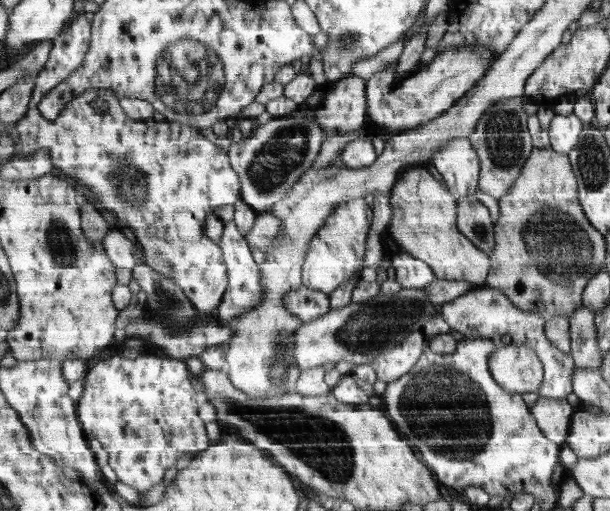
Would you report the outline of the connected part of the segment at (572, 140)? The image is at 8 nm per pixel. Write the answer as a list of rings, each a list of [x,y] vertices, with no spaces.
[[[574,113],[571,115],[556,114],[552,119],[549,131],[551,148],[559,153],[571,153],[577,147],[585,125]]]

